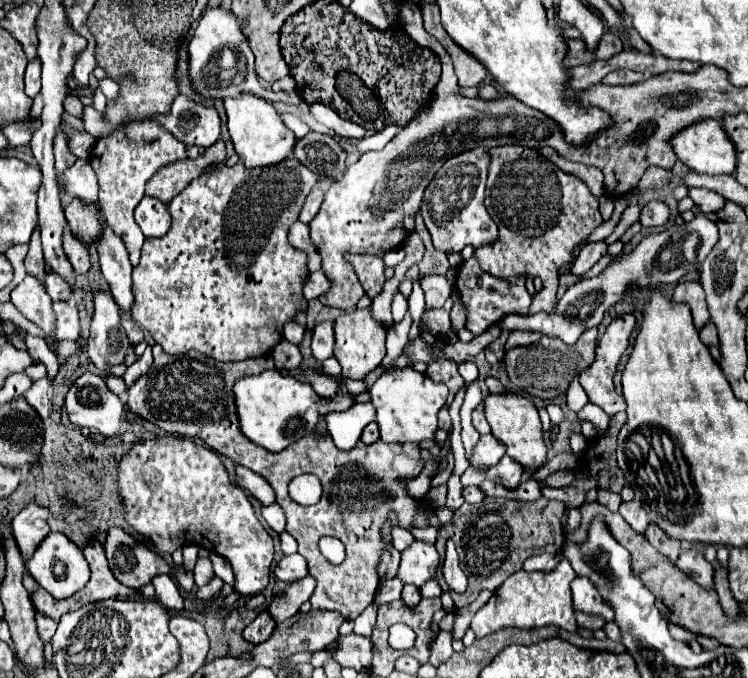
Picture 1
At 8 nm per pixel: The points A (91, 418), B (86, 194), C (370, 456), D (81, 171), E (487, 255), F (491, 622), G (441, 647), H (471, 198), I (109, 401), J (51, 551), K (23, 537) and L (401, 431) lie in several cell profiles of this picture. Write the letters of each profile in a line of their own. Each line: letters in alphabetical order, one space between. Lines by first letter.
A I
B D
C
E
F
G
H
J
K
L

